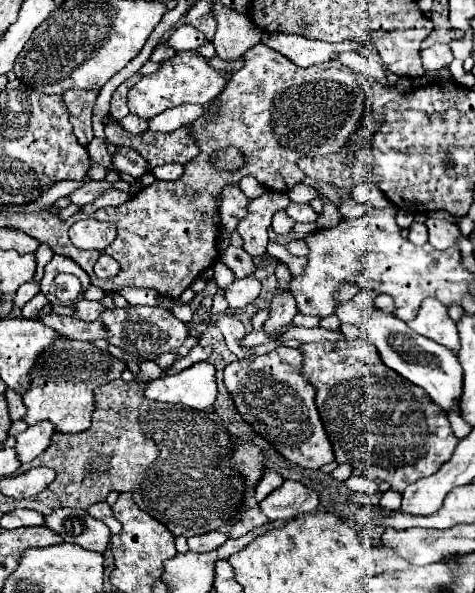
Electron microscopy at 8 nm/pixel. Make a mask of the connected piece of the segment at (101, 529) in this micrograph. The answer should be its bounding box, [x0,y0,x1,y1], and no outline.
[45,508,111,554]

